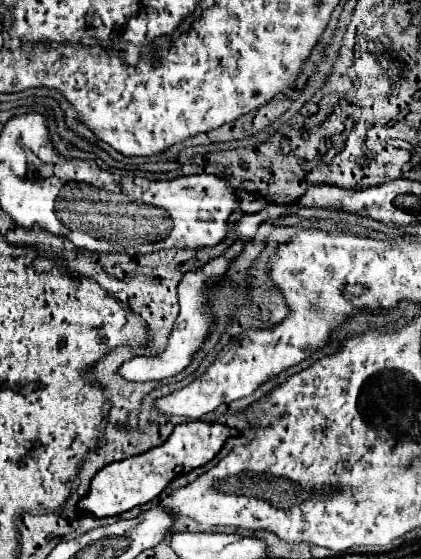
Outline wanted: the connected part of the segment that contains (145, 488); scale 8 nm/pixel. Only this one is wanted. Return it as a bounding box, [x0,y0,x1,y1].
[79,421,239,517]

